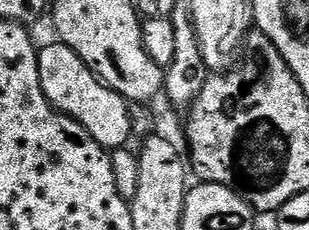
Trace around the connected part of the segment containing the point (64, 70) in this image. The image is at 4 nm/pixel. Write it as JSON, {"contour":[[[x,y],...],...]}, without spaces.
{"contour":[[[59,41],[41,46],[38,51],[38,69],[45,97],[61,115],[68,115],[78,121],[78,125],[82,125],[82,129],[86,129],[86,133],[90,133],[90,137],[94,137],[94,141],[98,141],[102,148],[128,146],[131,137],[129,100],[123,99],[113,87],[107,87],[84,64],[82,57],[74,53],[74,49]]]}

